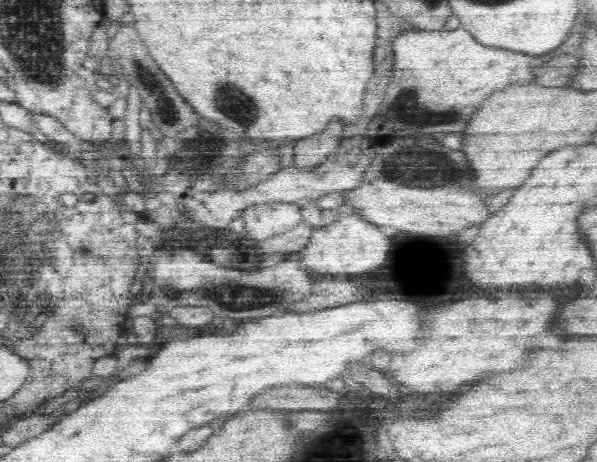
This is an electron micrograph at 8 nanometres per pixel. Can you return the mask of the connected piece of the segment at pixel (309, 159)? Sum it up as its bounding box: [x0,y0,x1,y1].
[292,118,344,168]

